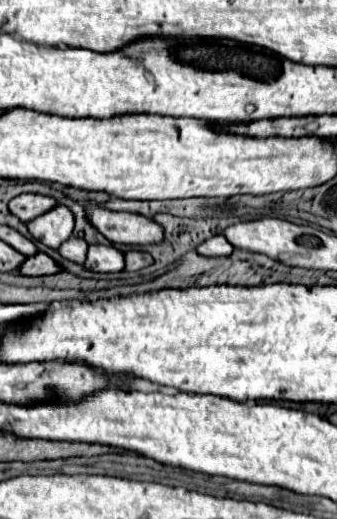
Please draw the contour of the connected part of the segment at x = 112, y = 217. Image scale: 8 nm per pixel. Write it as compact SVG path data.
M90 208L88 218L110 242L120 244L158 244L162 242L164 228L152 218L132 212L112 212L106 208Z

